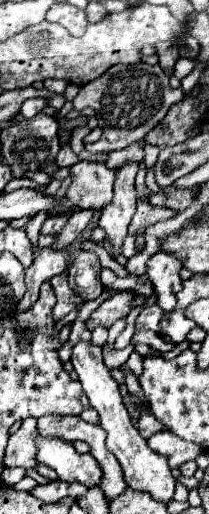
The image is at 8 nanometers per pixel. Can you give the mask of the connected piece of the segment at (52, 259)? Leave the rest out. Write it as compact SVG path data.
M43 248L41 256L29 266L25 268L25 284L27 284L27 294L23 296L23 300L17 306L17 312L25 312L33 306L33 302L39 298L39 290L41 290L41 282L51 280L57 274L63 274L67 266L67 252L61 250L51 250L51 248Z

